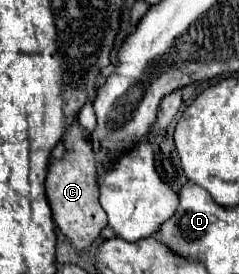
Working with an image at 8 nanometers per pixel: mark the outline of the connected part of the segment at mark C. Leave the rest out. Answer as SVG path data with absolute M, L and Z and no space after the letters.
M75 121L63 141L71 147L71 153L65 159L53 159L49 165L45 189L47 199L55 217L55 223L59 231L71 241L71 247L77 251L83 251L83 247L91 247L93 241L99 237L101 229L107 227L107 215L99 205L99 185L97 185L97 167L95 167L95 155L91 149L91 137L85 129L79 127Z

